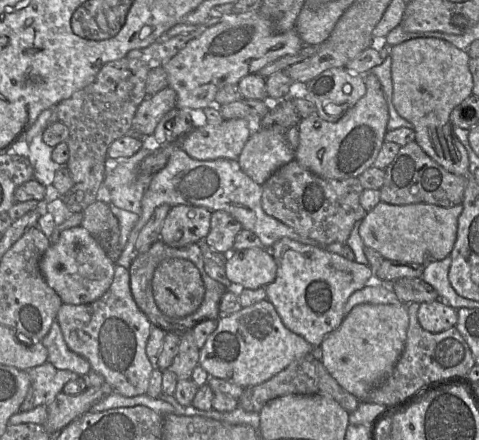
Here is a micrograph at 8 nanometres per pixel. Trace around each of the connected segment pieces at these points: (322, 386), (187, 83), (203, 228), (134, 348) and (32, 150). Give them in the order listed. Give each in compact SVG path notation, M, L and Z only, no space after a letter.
M311 354L291 362L286 368L270 379L244 389L238 399L238 406L247 412L260 412L263 406L272 399L285 395L323 395L334 399L348 413L356 410L359 400L345 389L329 374L322 362Z
M259 11L223 16L218 23L189 41L168 62L161 64L168 75L168 86L177 93L177 105L158 123L154 132L157 142L167 144L166 127L170 131L178 109L203 110L216 106L215 96L221 88L238 84L241 78L258 73L261 68L284 56L297 54L303 46L296 29L277 33L271 21Z
M173 206L164 220L160 239L175 248L205 240L210 231L211 214L204 207Z
M116 265L113 282L100 298L80 305L63 303L56 320L69 349L84 357L91 369L103 376L112 392L126 397L147 393L156 367L155 360L146 354L152 323L132 296L129 269Z
M38 134L32 141L27 142L27 151L21 154L30 161L34 171L34 179L45 187L53 183L55 172L60 167L53 161L52 151L53 148L46 145L42 135Z

